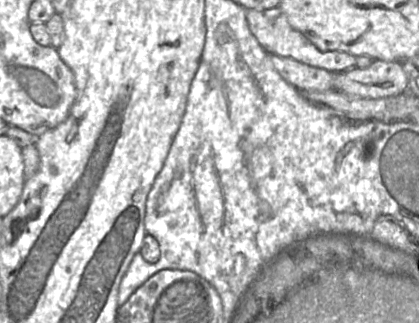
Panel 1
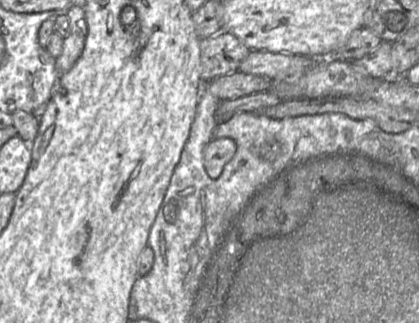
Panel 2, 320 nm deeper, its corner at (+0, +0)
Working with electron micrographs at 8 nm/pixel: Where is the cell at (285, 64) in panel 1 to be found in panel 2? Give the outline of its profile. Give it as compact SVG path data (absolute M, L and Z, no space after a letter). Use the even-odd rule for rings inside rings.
M229 31L200 39L201 79L211 82L239 70L251 50Z

